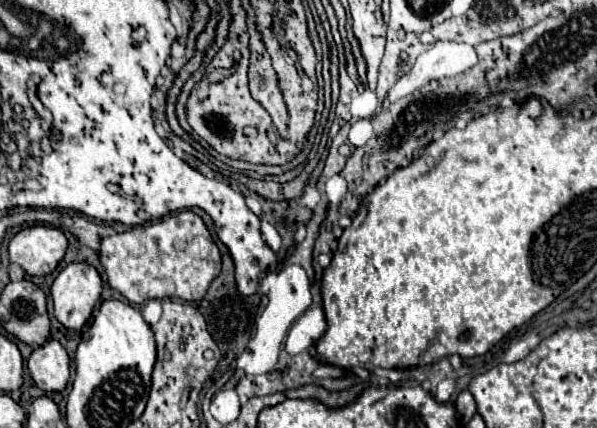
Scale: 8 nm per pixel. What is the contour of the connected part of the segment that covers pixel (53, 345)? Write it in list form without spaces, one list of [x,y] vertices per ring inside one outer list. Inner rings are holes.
[[[47,341],[33,349],[29,373],[43,393],[61,393],[69,383],[69,355],[59,341]]]

